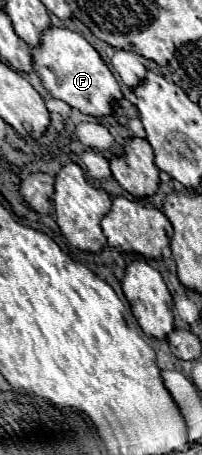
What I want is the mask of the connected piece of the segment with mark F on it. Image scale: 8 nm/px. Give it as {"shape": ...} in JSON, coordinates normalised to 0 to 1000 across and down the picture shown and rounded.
{"shape":[[[233,62],[193,84],[193,97],[153,105],[153,123],[173,158],[262,215],[332,224],[351,237],[411,251],[550,251],[550,224],[599,211],[589,185],[480,119],[480,110],[411,79],[332,62]]]}

